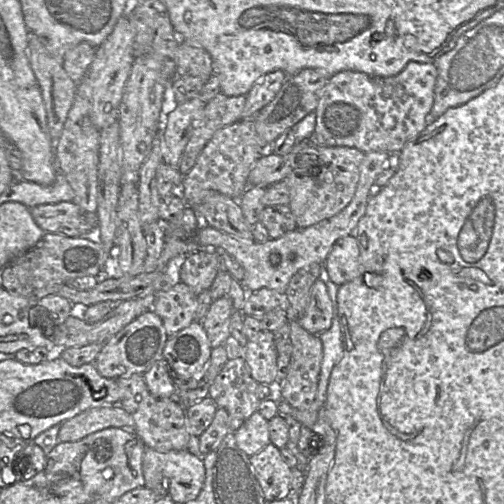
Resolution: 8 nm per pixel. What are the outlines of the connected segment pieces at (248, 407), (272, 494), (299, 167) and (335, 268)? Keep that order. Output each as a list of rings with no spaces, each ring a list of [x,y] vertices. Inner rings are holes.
[[[236,357],[227,360],[209,385],[209,397],[228,413],[230,431],[236,431],[257,411],[260,402],[256,395],[258,384],[244,358]]]
[[[269,443],[249,456],[249,461],[267,503],[292,496],[292,469],[283,460],[278,447]]]
[[[312,145],[318,147],[317,156],[311,156],[312,160],[303,160],[301,154],[297,153],[297,159],[294,161],[292,172],[283,180],[290,191],[291,209],[297,228],[306,228],[325,219],[329,219],[341,212],[353,199],[360,178],[360,165],[364,158],[364,153],[351,147],[327,147]]]
[[[355,235],[339,239],[332,247],[324,268],[330,280],[341,286],[360,275],[360,249]]]

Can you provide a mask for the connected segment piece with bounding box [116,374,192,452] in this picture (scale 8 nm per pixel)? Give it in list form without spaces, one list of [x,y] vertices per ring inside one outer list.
[[[131,374],[116,378],[122,390],[120,406],[134,419],[134,432],[147,448],[167,452],[192,449],[192,436],[187,430],[185,409],[176,398],[154,397],[145,382],[143,374]]]

